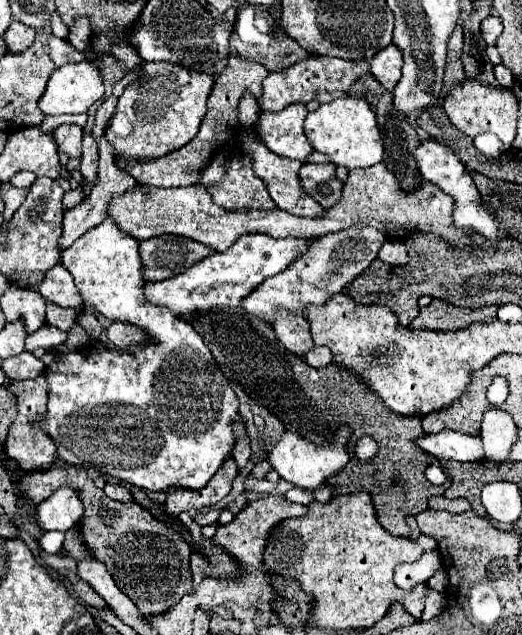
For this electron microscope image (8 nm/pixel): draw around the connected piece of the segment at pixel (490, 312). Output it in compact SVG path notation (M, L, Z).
M432 300L426 308L420 308L420 314L412 320L410 328L424 330L460 330L474 322L492 322L496 320L498 306L482 308L458 308L446 300Z

